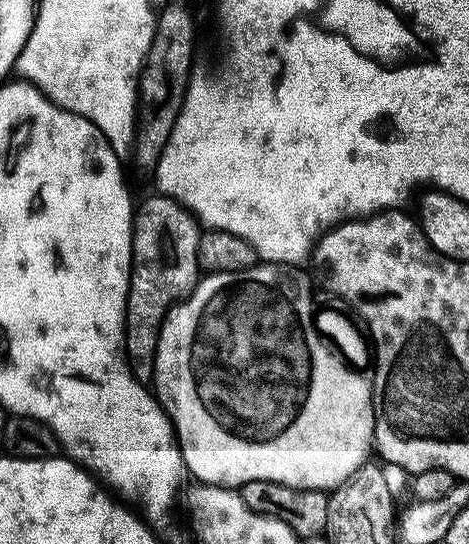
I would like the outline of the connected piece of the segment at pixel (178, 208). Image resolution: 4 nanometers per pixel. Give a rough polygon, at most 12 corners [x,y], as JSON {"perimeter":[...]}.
{"perimeter":[[138,203],[123,353],[154,383],[163,319],[199,283],[200,223]]}

